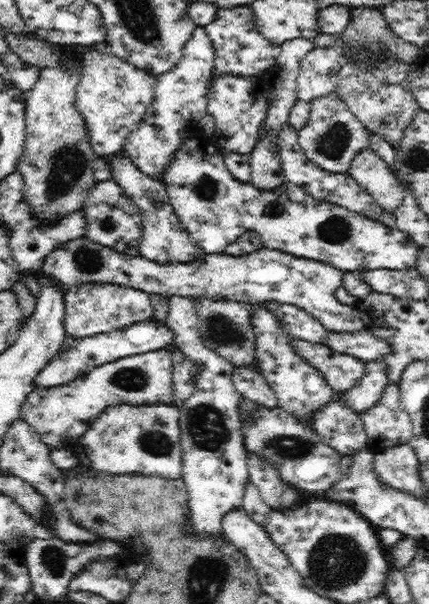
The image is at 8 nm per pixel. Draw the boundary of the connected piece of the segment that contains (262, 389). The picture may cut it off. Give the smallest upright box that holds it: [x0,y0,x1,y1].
[232,368,278,408]

